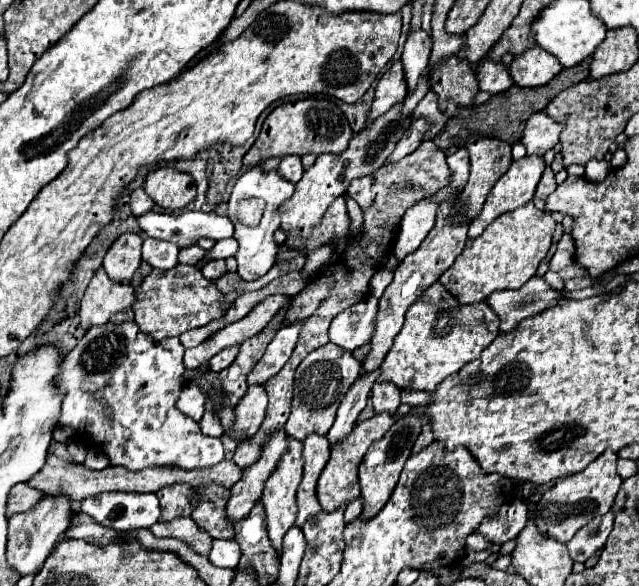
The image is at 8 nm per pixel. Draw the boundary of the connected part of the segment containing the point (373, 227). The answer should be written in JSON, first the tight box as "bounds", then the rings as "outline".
{"bounds":[234,140,452,468],"outline":[[[426,140],[418,146],[416,152],[404,156],[402,160],[386,162],[376,174],[360,178],[360,180],[352,180],[352,184],[348,186],[348,196],[352,196],[364,212],[364,224],[362,224],[360,234],[350,232],[350,218],[348,218],[348,210],[346,210],[346,204],[344,204],[344,196],[338,196],[328,206],[322,220],[312,228],[312,232],[306,238],[302,238],[302,250],[306,250],[306,254],[312,252],[312,248],[332,244],[332,256],[330,256],[328,264],[324,268],[320,268],[318,274],[332,276],[334,286],[332,286],[330,294],[326,296],[326,300],[322,300],[318,310],[302,324],[298,344],[292,352],[290,360],[286,362],[286,366],[264,384],[264,388],[268,392],[268,398],[270,398],[268,416],[266,416],[264,424],[260,426],[260,430],[250,440],[238,444],[236,454],[234,454],[234,462],[240,468],[252,466],[258,460],[258,456],[262,452],[262,444],[268,438],[268,434],[284,428],[284,424],[288,420],[290,404],[292,404],[294,372],[296,372],[300,360],[304,360],[304,356],[308,356],[308,352],[328,344],[328,326],[330,326],[334,316],[338,316],[340,312],[344,312],[352,304],[358,304],[360,300],[366,300],[370,296],[370,284],[368,282],[382,268],[384,258],[390,254],[390,250],[394,246],[394,240],[396,240],[398,224],[400,224],[404,212],[412,204],[416,204],[418,200],[432,198],[432,194],[446,188],[450,184],[450,180],[452,180],[452,170],[446,164],[446,154],[432,140]]]}

